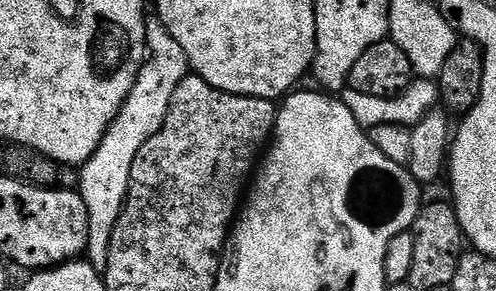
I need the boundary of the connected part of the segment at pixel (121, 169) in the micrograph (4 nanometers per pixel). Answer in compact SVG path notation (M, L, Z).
M146 21L145 49L145 62L135 80L135 88L131 88L119 116L115 116L99 148L95 148L95 152L79 170L79 193L83 204L87 206L89 221L87 261L95 268L95 272L102 275L107 268L111 236L115 232L115 224L119 220L129 191L131 164L135 164L139 148L143 148L143 144L147 144L147 140L151 140L151 136L155 136L159 128L163 128L163 120L167 120L167 108L171 108L171 96L175 96L175 88L179 88L181 81L191 73L183 48L179 48L175 36L167 32L161 21Z

